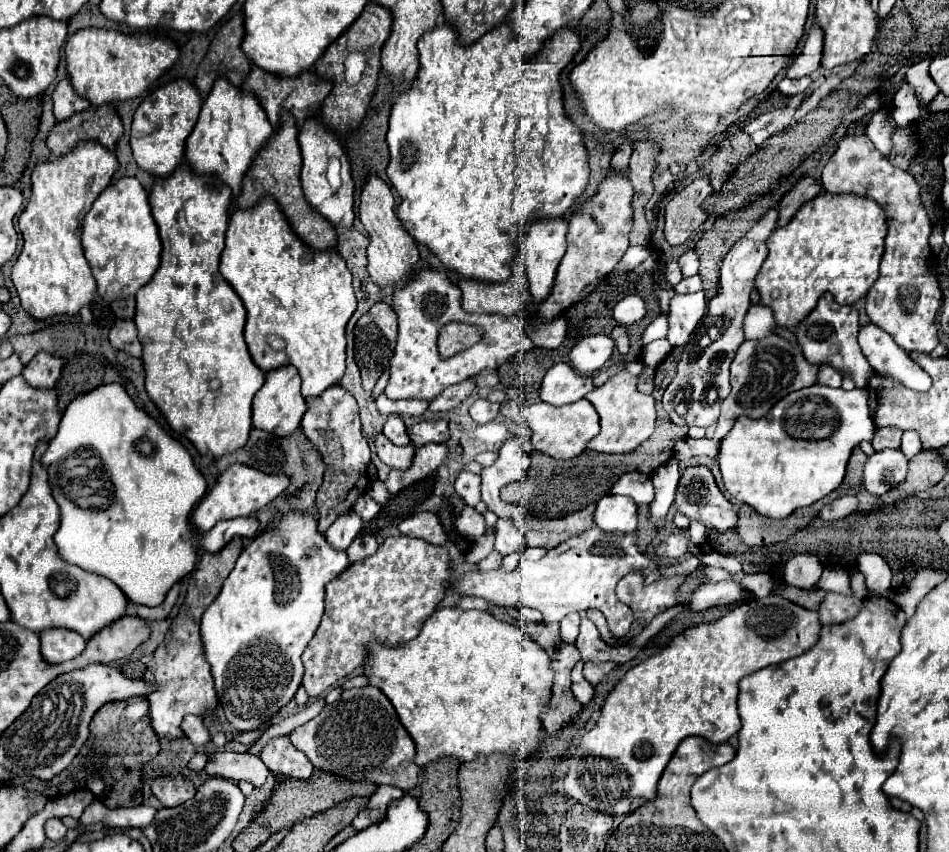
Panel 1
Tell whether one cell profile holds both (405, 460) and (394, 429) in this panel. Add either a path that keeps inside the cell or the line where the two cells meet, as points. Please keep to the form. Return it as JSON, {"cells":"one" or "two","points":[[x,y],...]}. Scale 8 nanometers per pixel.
{"cells":"two","points":[[383,433],[394,444],[411,444]]}

